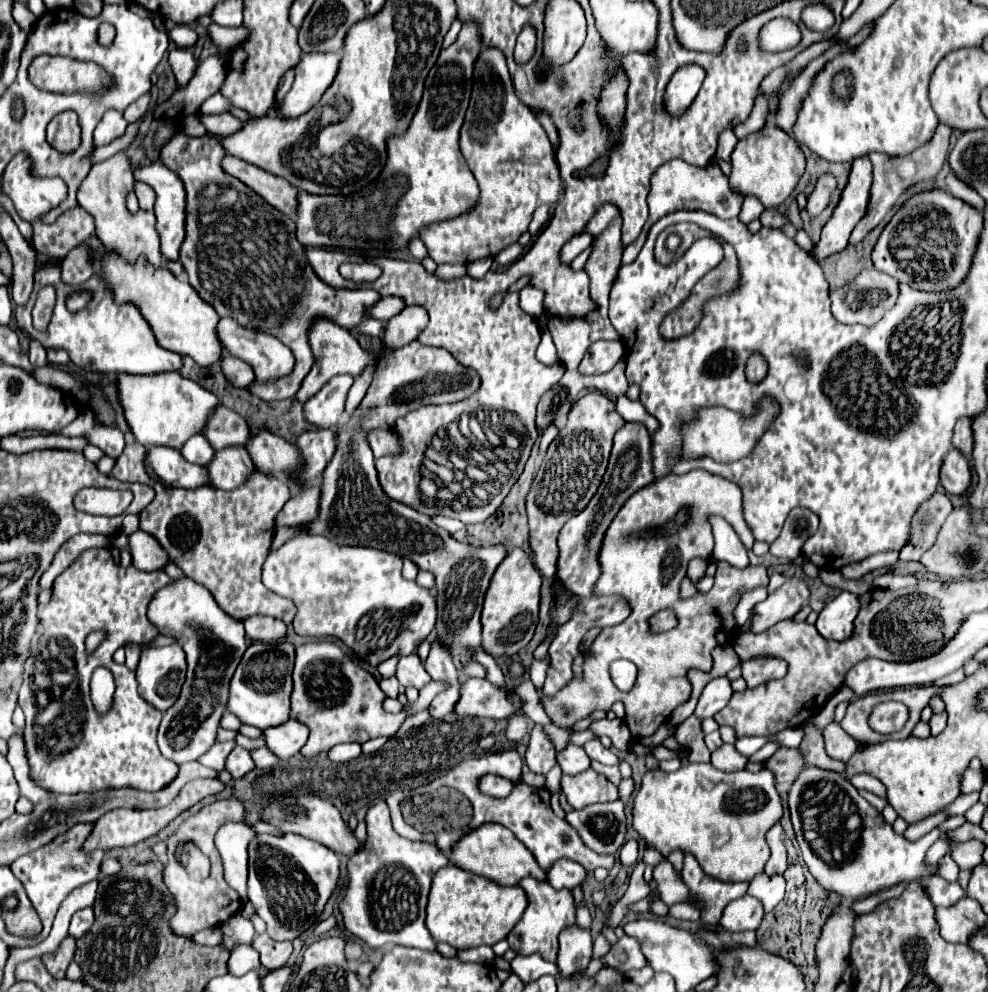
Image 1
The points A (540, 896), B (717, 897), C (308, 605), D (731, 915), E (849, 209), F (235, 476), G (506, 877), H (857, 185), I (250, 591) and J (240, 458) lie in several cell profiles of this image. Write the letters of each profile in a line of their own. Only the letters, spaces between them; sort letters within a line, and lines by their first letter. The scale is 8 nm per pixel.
A
B
C
D
E H
F J
G
I

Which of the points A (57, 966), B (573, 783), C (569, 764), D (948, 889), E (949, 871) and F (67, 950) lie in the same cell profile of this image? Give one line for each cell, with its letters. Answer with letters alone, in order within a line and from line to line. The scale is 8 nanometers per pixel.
A F
B
C
D
E

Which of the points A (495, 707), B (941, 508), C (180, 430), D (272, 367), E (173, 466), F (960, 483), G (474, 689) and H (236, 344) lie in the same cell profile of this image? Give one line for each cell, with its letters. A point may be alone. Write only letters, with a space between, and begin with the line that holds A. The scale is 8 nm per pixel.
A G
B
C
D H
E
F

